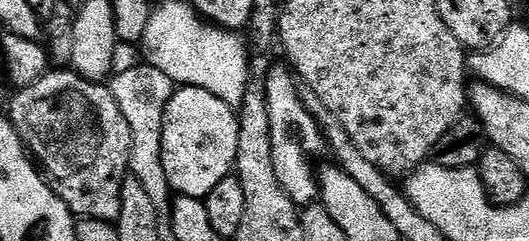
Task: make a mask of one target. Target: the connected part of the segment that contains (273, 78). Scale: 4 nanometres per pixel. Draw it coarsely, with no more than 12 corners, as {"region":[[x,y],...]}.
{"region":[[295,77],[266,80],[277,180],[295,207],[318,196],[310,152],[323,151],[318,121]]}

